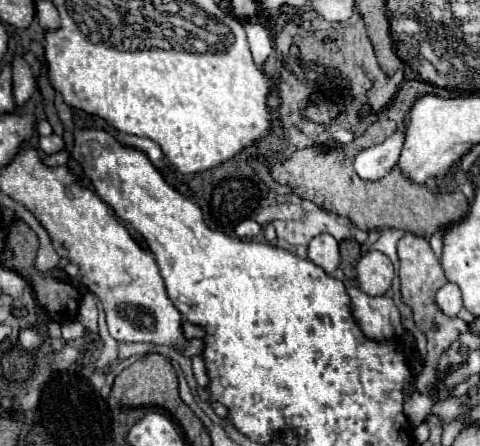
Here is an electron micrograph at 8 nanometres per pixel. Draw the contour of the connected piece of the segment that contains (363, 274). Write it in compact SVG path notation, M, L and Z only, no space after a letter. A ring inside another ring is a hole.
M368 252L356 266L360 290L368 296L382 296L392 284L394 268L386 254L382 252Z

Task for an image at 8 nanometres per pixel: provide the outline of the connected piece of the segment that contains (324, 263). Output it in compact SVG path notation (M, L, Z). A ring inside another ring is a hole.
M320 234L308 244L308 260L320 266L326 274L332 274L340 264L338 242L330 234Z

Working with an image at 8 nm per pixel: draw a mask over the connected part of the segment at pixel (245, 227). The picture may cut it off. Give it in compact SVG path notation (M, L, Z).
M244 220L234 228L234 234L238 238L256 238L256 236L260 236L260 232L262 232L262 226L254 220Z

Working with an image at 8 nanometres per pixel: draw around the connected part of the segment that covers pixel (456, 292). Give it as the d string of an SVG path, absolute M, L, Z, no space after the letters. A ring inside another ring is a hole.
M448 282L446 286L442 286L436 294L436 306L442 310L442 314L454 318L460 308L462 308L462 294L460 294L460 288L452 282Z

